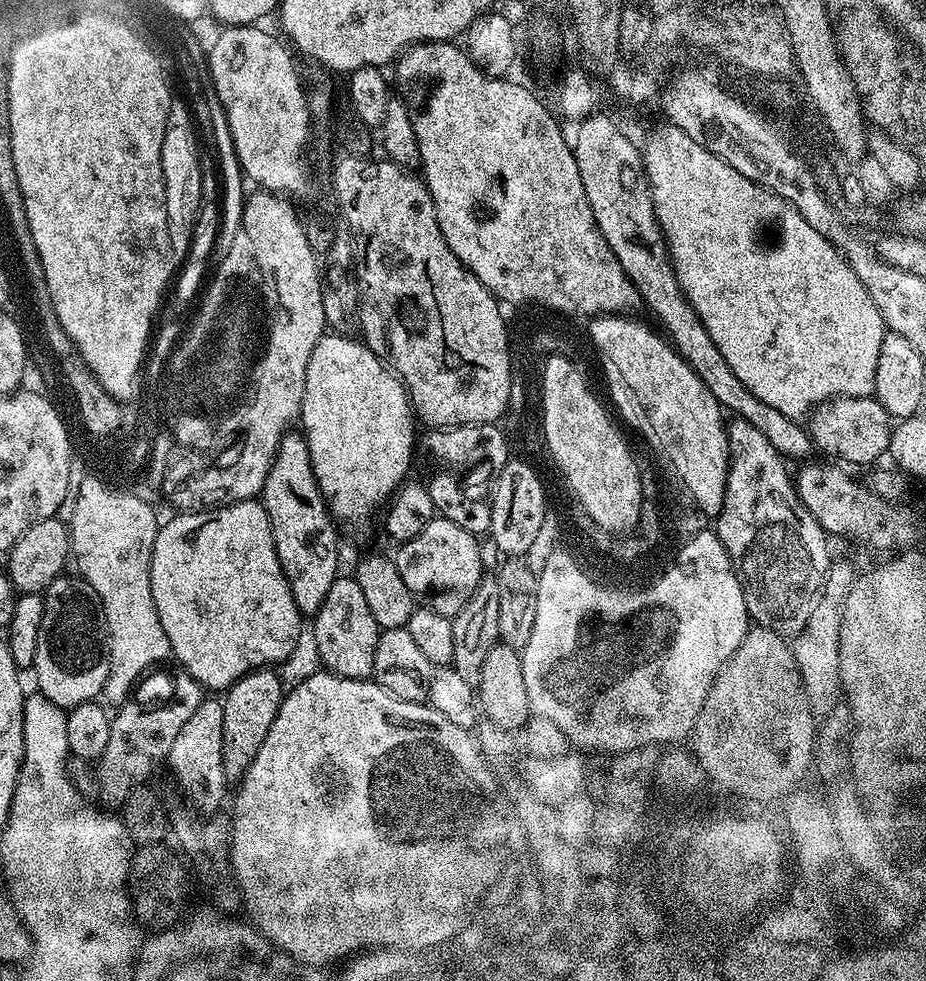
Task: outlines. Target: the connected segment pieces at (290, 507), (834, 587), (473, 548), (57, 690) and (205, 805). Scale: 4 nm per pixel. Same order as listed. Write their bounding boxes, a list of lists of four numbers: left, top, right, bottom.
[[262,430,341,617],[791,559,858,721],[396,515,484,618],[32,574,108,710],[166,698,226,814]]

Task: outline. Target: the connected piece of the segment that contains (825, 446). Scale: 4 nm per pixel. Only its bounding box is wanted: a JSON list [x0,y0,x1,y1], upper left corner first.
[810,396,894,465]

